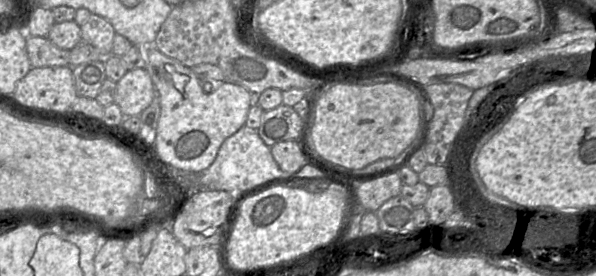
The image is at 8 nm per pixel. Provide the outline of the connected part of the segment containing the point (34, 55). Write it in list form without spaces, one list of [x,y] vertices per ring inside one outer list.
[[[27,35],[26,48],[32,68],[69,65],[70,51],[58,48],[47,37]]]

